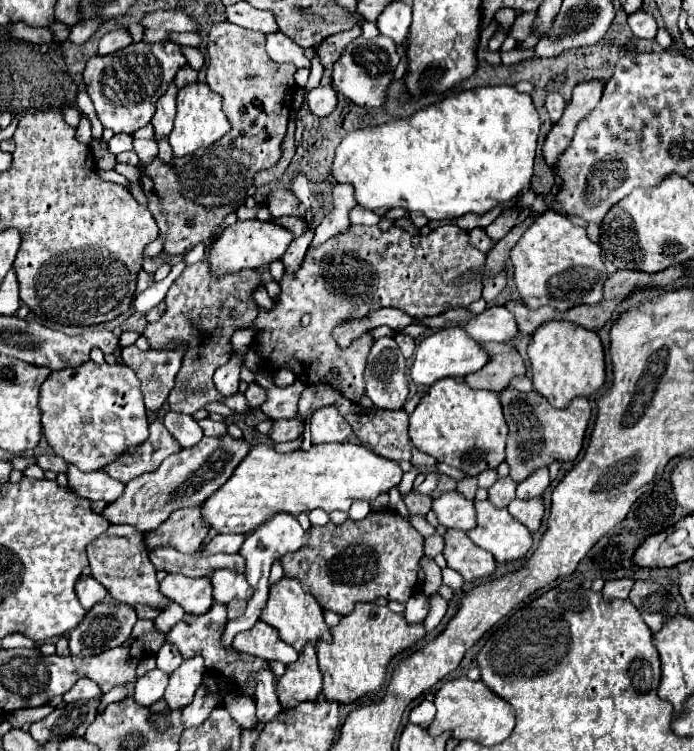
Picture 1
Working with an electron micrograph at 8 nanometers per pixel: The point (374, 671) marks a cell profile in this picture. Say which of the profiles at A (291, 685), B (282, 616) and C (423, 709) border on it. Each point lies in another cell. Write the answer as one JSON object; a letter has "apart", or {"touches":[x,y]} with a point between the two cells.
{"A":{"touches":[318,667]},"B":{"touches":[324,638]},"C":"apart"}

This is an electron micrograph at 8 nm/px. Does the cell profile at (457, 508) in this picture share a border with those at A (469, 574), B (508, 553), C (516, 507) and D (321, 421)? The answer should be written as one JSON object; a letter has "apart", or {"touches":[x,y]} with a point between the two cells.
{"A":{"touches":[458,529]},"B":{"touches":[475,517]},"C":"apart","D":"apart"}

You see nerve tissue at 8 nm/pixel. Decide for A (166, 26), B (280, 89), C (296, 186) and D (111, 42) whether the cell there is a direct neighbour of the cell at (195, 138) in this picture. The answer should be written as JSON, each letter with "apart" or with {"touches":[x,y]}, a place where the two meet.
{"A":"apart","B":{"touches":[224,115]},"C":"apart","D":"apart"}

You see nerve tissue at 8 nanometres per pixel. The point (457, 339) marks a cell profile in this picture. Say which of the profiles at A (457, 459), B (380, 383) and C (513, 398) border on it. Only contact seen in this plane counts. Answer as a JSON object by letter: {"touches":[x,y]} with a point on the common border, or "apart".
{"A":{"touches":[445,377]},"B":{"touches":[408,375]},"C":"apart"}

